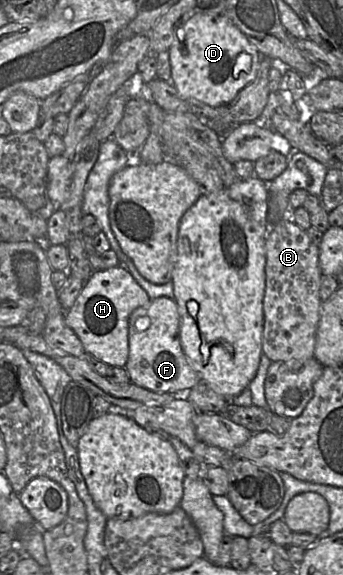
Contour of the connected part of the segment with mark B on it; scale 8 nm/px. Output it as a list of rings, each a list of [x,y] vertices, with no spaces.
[[[286,217],[275,226],[270,227],[266,237],[265,248],[266,279],[263,299],[262,354],[272,362],[313,358],[322,303],[319,295],[322,277],[319,267],[319,246],[313,243],[306,230],[300,228],[290,217]]]

